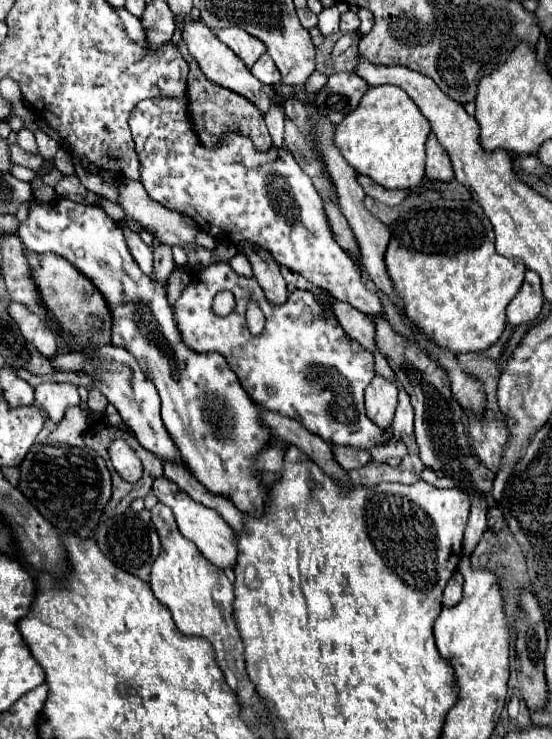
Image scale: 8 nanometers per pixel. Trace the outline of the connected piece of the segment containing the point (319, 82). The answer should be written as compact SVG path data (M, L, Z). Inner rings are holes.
M314 71L314 73L310 75L310 79L306 81L306 85L304 85L306 93L308 93L308 95L314 95L314 93L316 93L316 91L318 91L318 89L320 89L324 83L326 83L326 79L328 79L328 77L326 77L324 73Z

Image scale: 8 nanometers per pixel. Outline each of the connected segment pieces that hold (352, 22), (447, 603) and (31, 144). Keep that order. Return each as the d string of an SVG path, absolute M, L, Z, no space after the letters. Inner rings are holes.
M346 11L342 15L342 21L340 21L340 31L342 33L354 33L354 31L358 31L358 27L360 27L358 15L352 13L352 11Z
M456 571L452 575L452 579L448 579L448 585L444 589L444 597L442 597L442 605L444 607L452 607L462 599L462 587L464 587L464 577Z
M20 129L18 131L18 139L16 143L26 151L26 153L32 153L32 155L38 155L38 145L36 145L36 139L34 139L34 133L32 131L26 131L26 129Z

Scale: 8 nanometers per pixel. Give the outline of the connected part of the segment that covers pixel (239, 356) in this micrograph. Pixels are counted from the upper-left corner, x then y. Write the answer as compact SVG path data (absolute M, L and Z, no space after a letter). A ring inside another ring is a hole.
M212 263L206 269L198 269L192 273L188 287L182 291L180 299L174 303L174 317L182 341L196 353L216 351L226 357L230 369L238 375L240 385L246 389L250 399L270 411L278 411L302 423L310 433L322 437L330 445L352 445L360 449L368 449L376 443L388 441L386 431L380 431L372 421L368 421L364 411L364 389L374 377L374 359L372 353L360 347L360 343L348 339L340 329L336 317L332 313L322 311L318 301L310 291L294 291L282 305L274 305L266 299L260 283L252 277L240 277L228 263ZM220 291L232 291L236 297L236 307L228 317L218 317L212 311L212 299ZM254 297L266 315L266 325L260 335L252 335L246 325L246 301Z

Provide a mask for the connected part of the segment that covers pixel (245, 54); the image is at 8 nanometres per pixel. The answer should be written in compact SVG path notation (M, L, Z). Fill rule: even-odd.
M230 27L230 29L220 29L216 31L218 39L228 45L248 67L252 67L256 63L256 59L266 51L264 43L260 43L260 39L248 35L246 31L238 29L238 27Z

